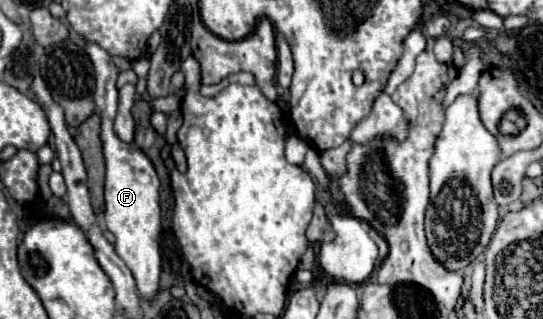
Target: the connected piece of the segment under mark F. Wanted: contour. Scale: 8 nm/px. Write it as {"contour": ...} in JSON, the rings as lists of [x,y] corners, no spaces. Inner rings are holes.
{"contour":[[[85,40],[85,52],[89,54],[95,70],[95,94],[93,102],[97,112],[101,114],[101,140],[103,140],[103,154],[107,164],[107,178],[105,178],[105,226],[115,234],[115,252],[125,260],[127,268],[133,272],[137,290],[141,298],[153,302],[159,294],[159,274],[161,274],[161,250],[159,237],[161,235],[161,206],[160,180],[157,172],[147,158],[145,152],[135,148],[133,144],[123,142],[113,130],[113,118],[117,114],[117,76],[119,70],[115,68],[107,50],[103,50],[97,42]]]}

